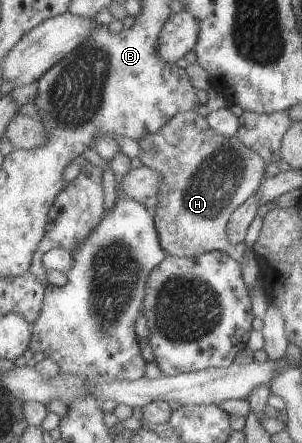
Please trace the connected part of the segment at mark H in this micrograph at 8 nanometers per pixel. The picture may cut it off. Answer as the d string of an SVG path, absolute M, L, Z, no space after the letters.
M196 111L178 113L157 133L138 141L141 162L161 174L163 183L154 211L161 245L174 257L194 258L212 251L230 253L241 264L248 248L232 244L227 226L232 215L256 194L268 166L240 137L225 137Z

